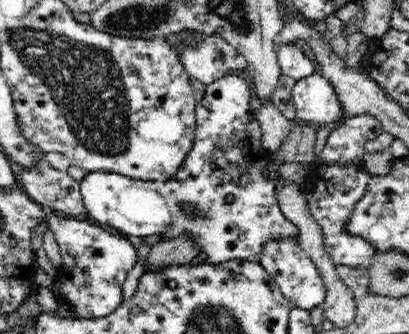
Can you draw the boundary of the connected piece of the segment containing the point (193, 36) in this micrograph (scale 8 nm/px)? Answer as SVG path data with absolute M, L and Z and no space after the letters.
M199 29L170 33L166 36L166 40L169 42L171 50L175 50L177 57L181 58L181 64L187 69L189 75L204 85L213 83L223 76L244 74L248 65L245 56L239 54L227 40L219 36L205 35Z

